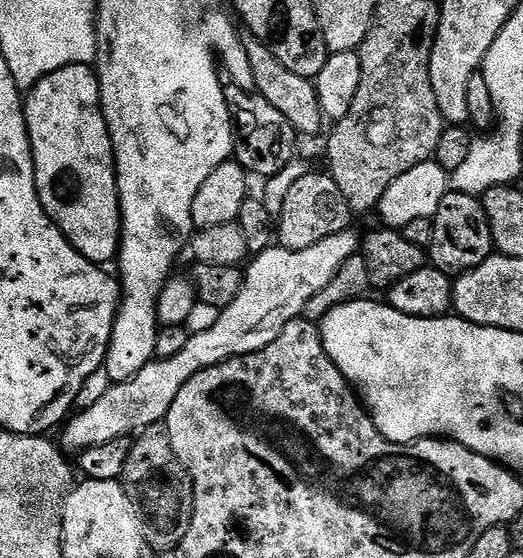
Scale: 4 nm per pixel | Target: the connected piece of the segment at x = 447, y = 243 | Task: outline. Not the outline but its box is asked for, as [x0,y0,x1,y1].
[427,190,494,277]

